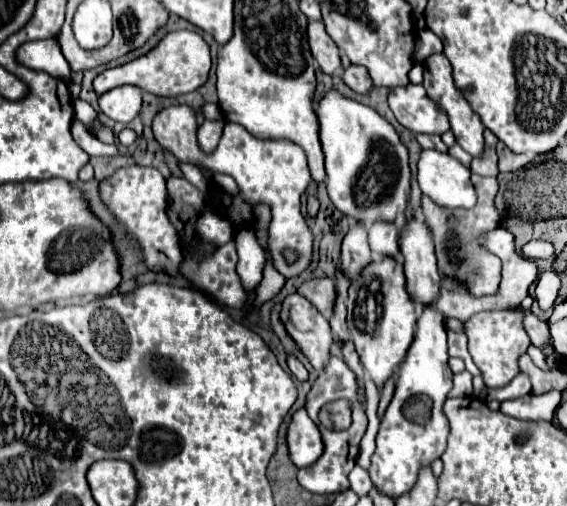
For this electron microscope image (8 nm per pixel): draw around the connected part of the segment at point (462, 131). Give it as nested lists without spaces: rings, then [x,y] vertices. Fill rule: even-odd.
[[[444,53],[440,55],[430,55],[424,63],[424,89],[428,93],[428,97],[436,103],[436,107],[448,115],[450,119],[450,129],[456,137],[456,143],[468,151],[472,157],[480,157],[480,153],[484,153],[484,125],[480,123],[478,115],[470,109],[470,105],[466,103],[466,99],[462,97],[462,93],[454,87],[454,81],[452,81],[452,67],[450,67],[450,61],[444,57]]]

